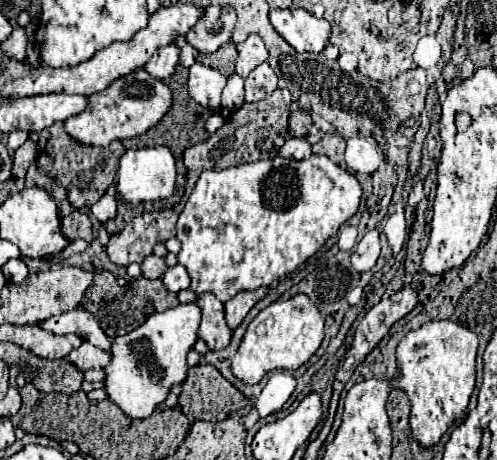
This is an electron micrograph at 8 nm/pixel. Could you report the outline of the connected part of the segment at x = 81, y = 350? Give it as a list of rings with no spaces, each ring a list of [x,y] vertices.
[[[84,341],[78,349],[70,351],[68,359],[82,371],[86,369],[96,369],[96,367],[106,367],[106,363],[110,363],[110,355],[98,347],[94,347],[92,343]]]

